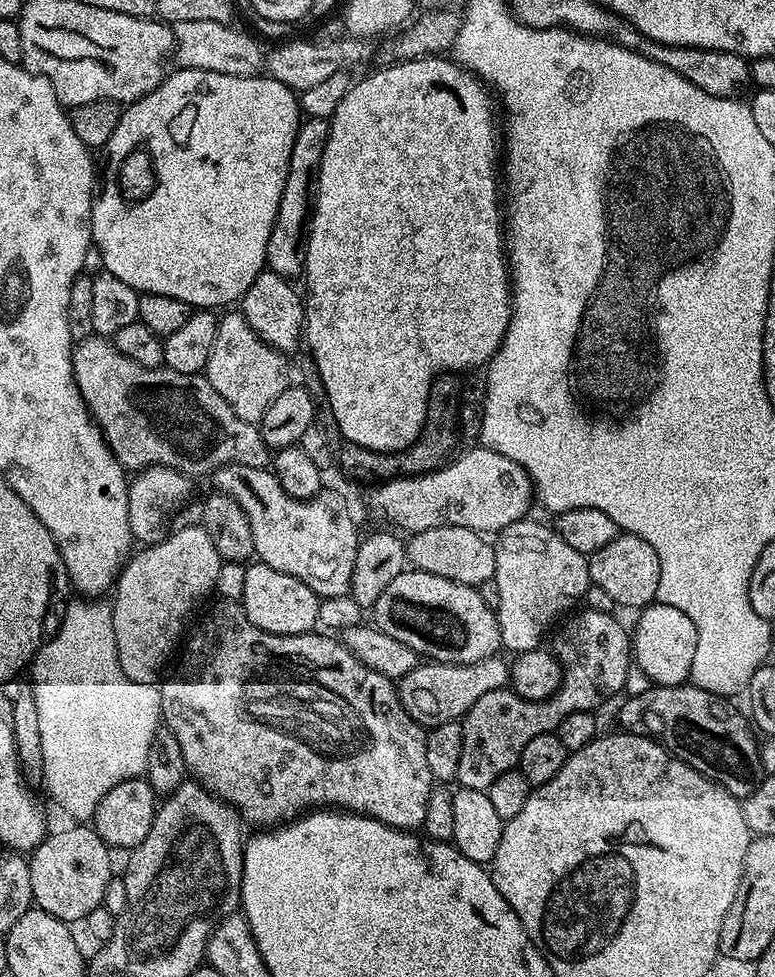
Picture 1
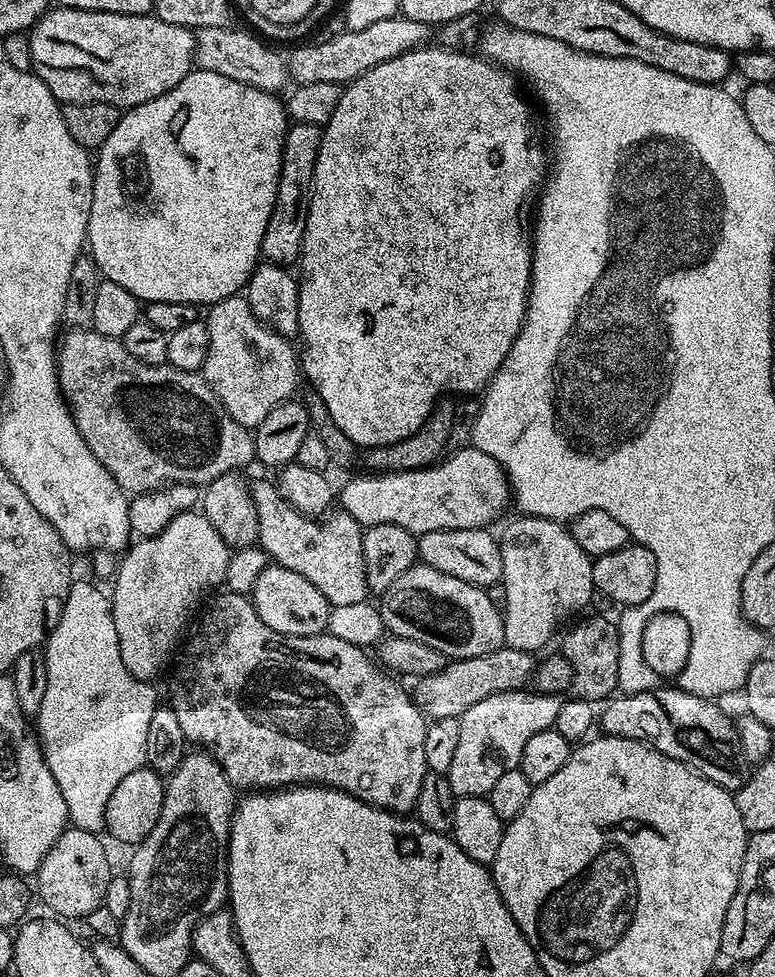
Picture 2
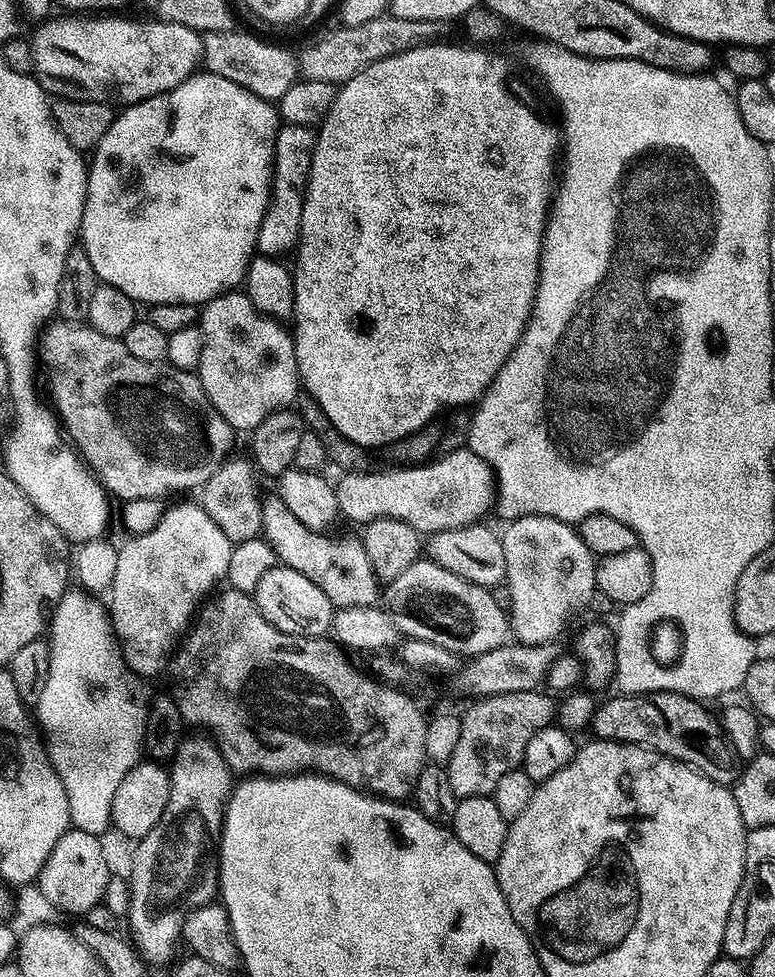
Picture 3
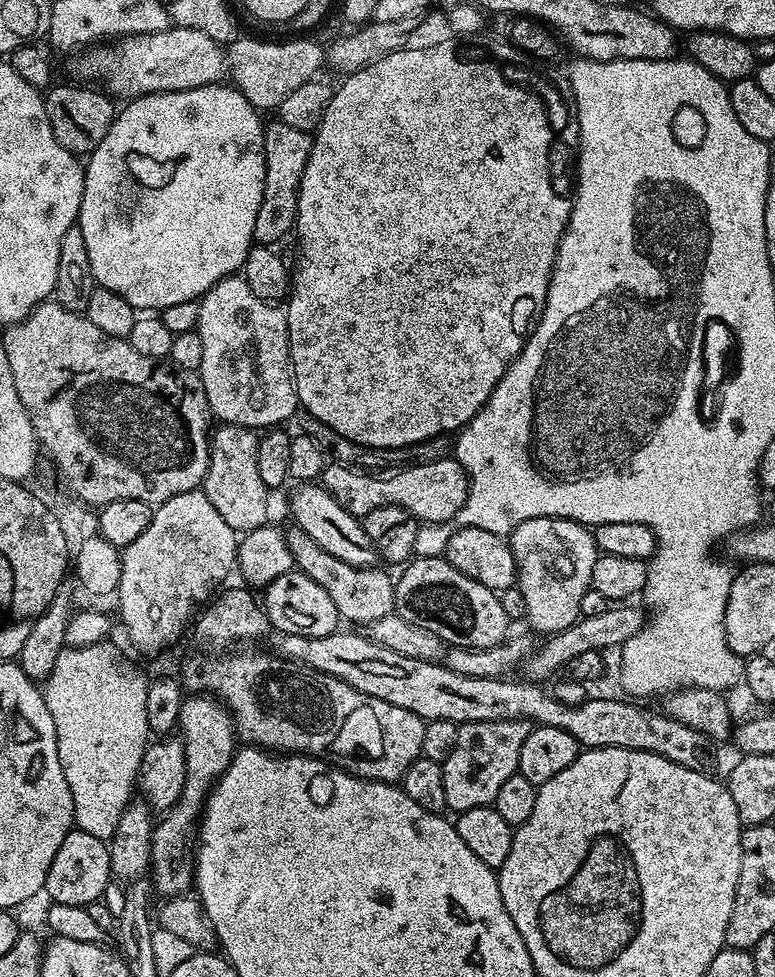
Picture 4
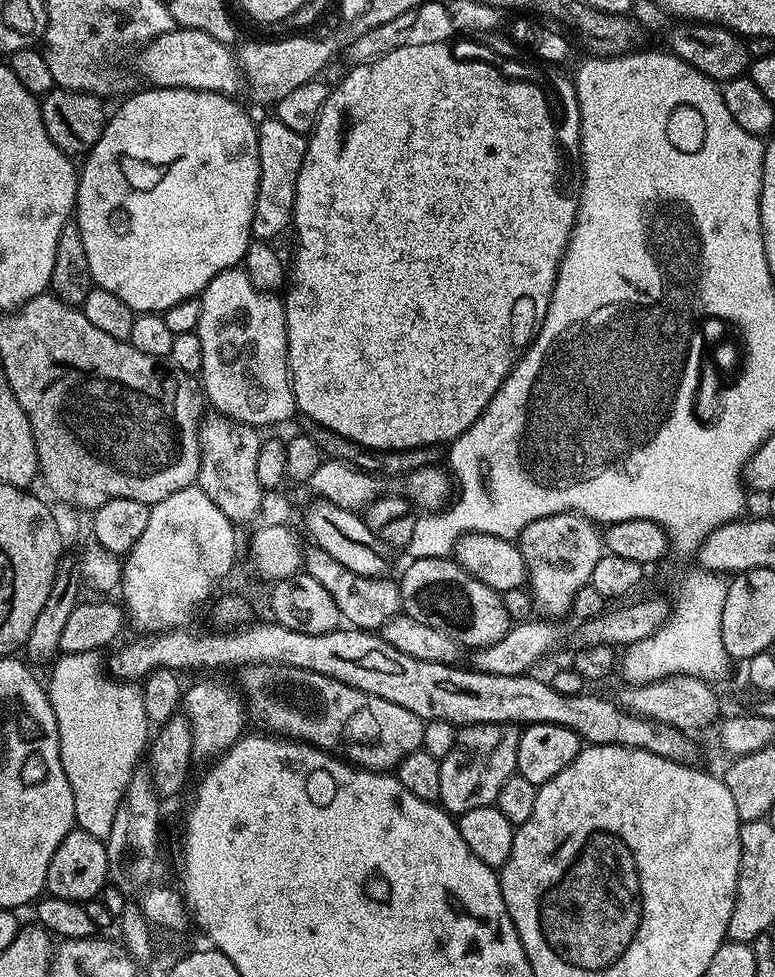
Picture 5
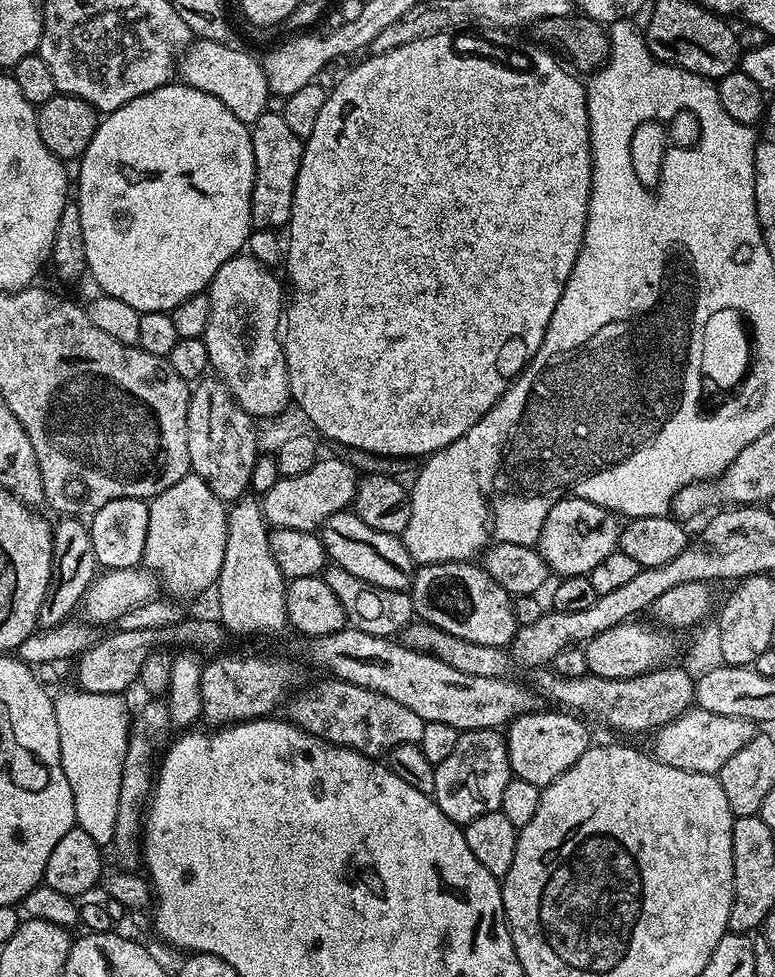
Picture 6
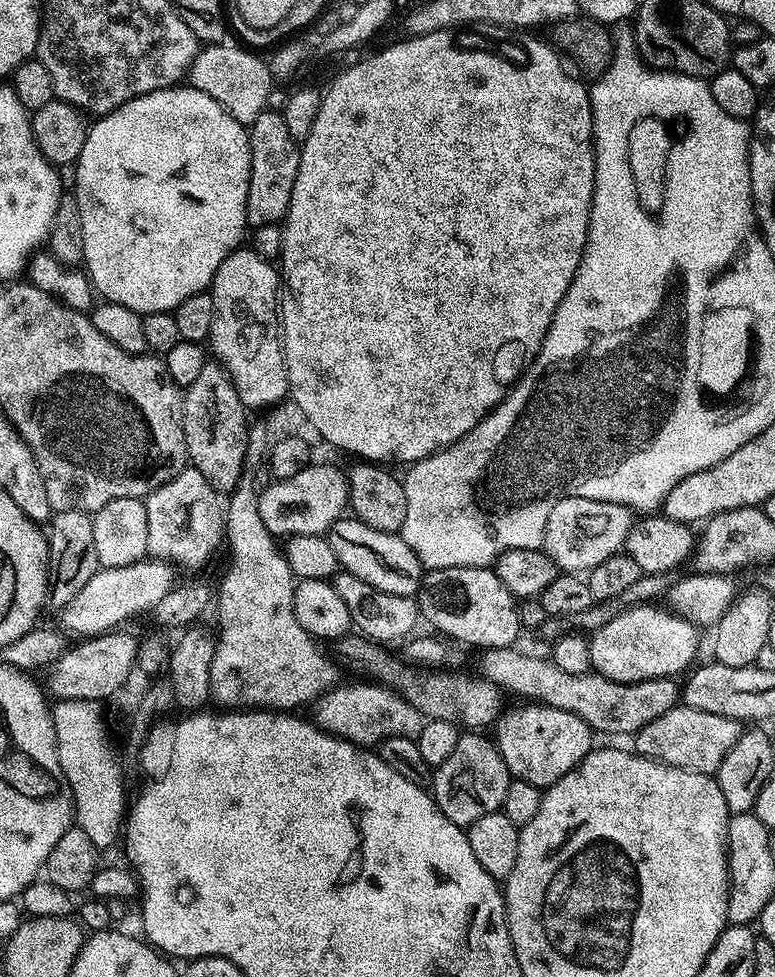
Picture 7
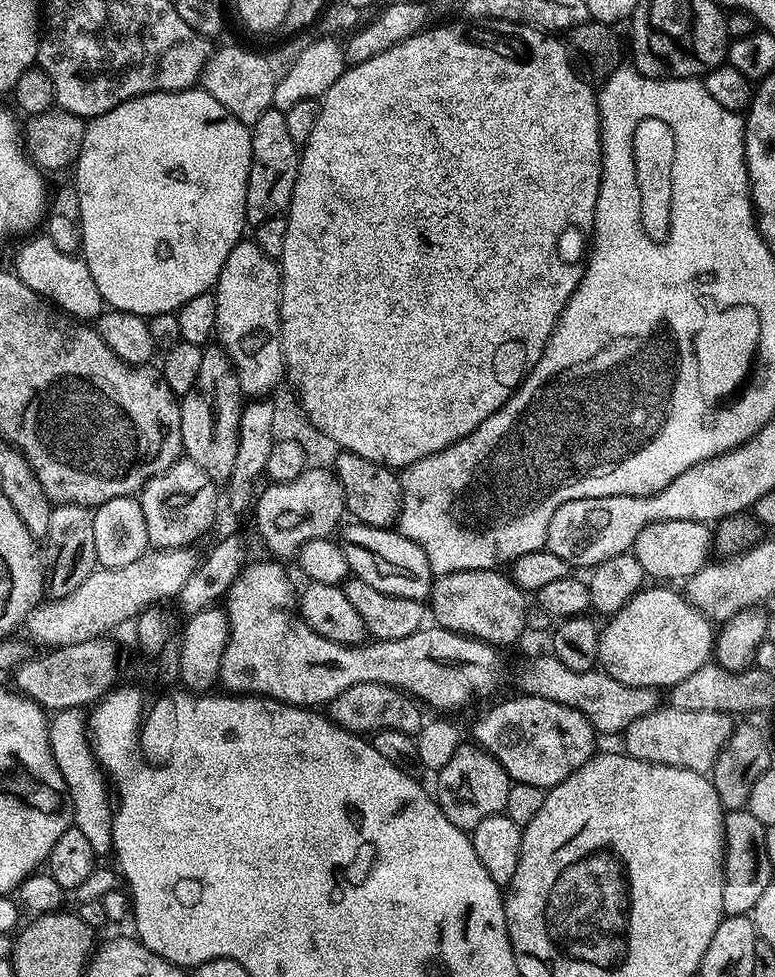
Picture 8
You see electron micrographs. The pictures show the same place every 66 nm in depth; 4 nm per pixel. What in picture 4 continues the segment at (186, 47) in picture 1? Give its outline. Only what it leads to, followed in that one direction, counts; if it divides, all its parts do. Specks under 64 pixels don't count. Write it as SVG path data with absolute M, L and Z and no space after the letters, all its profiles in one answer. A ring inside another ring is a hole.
M237 38L226 48L226 68L231 83L256 109L279 109L282 98L287 98L302 82L313 79L320 67L325 67L326 52L319 48L312 38L288 38L281 44L272 40L244 40Z

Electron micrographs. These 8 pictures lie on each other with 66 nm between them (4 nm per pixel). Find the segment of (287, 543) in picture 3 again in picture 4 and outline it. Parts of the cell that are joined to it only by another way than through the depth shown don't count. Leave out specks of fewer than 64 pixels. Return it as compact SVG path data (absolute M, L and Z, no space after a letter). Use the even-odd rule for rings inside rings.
M289 527L286 535L288 545L292 551L292 560L299 571L305 572L330 598L334 598L334 606L338 610L341 621L350 623L352 626L363 624L369 626L379 619L386 618L394 612L396 606L396 585L393 577L388 577L386 573L379 572L379 567L355 568L350 566L350 562L342 562L342 558L334 558L334 554L326 554L310 534L306 534L301 528Z

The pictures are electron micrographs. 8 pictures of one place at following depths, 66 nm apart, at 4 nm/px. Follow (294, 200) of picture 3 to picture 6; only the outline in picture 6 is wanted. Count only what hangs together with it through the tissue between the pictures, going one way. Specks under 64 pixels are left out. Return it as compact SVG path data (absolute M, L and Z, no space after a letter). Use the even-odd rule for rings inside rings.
M269 110L263 112L251 124L252 145L254 146L254 190L252 191L252 201L250 202L250 218L253 229L270 228L280 230L287 225L292 216L294 206L294 186L298 178L298 166L302 162L304 153L304 140L294 130L290 130L290 125L286 118L279 111Z

